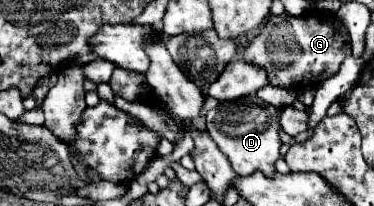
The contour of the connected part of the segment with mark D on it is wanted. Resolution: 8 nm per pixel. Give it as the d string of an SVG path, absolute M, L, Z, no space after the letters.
M257 96L237 98L233 102L221 102L217 108L207 112L207 132L219 150L229 158L237 176L253 174L261 170L265 176L275 174L275 162L279 160L279 124L277 108L265 104Z

